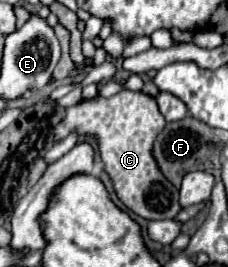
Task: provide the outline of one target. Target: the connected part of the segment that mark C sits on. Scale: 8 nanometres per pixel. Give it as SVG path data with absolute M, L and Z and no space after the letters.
M122 90L110 98L96 96L92 100L82 100L76 106L68 108L62 124L56 126L56 140L68 136L68 132L78 130L80 138L96 136L100 158L108 176L114 182L118 198L138 216L146 220L164 220L176 218L182 210L178 202L178 190L162 176L152 158L152 144L158 132L164 128L166 120L160 114L156 100L144 92Z

